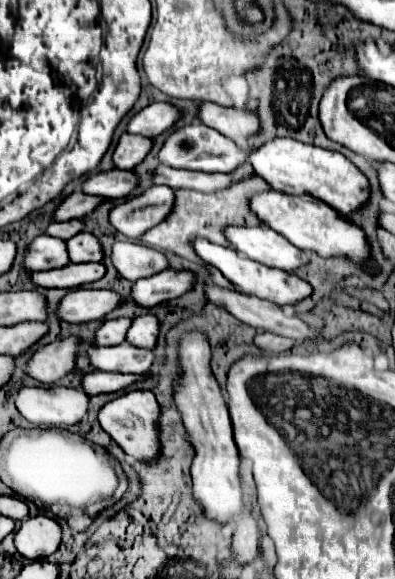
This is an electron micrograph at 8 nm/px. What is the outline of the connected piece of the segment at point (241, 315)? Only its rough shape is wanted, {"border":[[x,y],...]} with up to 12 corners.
{"border":[[205,282],[209,302],[253,328],[303,342],[311,336],[281,306]]}

